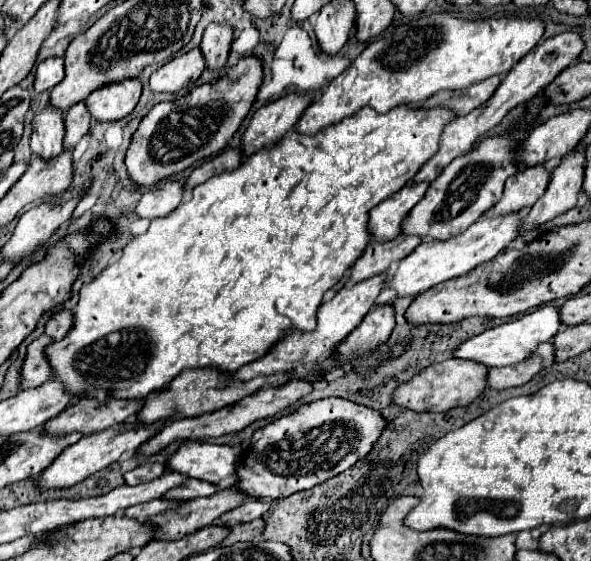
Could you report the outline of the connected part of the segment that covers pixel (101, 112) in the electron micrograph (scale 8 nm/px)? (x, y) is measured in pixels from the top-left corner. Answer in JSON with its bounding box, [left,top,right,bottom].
[85,81,141,121]

